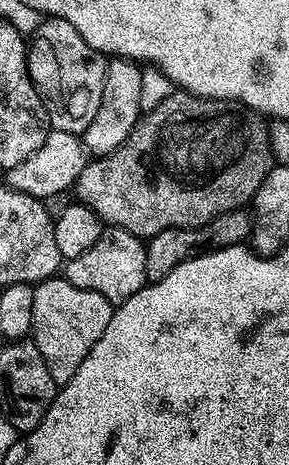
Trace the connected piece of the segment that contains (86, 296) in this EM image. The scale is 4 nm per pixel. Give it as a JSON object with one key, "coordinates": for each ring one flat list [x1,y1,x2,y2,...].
{"coordinates":[[54,276,45,279,44,282,36,283,33,291,35,292,35,308,31,308,33,321,31,337,43,355,43,360,47,363,47,368,51,372,51,380,55,380,58,387,63,387,71,380,71,376,75,376,75,372,79,372,79,364,87,360,91,348,99,344,99,336,103,336,107,324,111,324,115,306,103,296,99,296,99,292,87,292,87,288,75,288,75,284,68,282,64,276]]}

